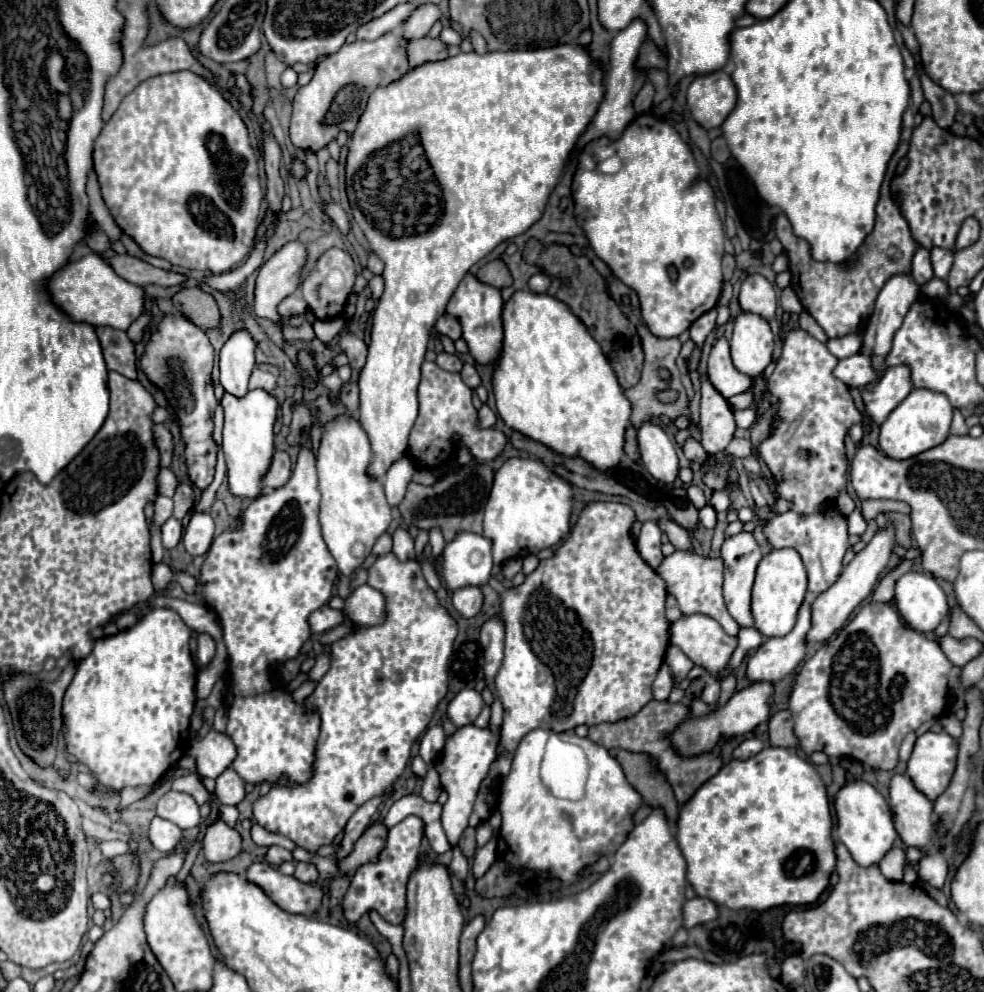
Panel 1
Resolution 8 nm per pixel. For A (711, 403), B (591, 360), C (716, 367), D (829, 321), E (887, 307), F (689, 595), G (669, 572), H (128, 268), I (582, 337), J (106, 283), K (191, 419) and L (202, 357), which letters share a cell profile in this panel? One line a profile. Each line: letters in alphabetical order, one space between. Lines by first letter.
A
B I
C
D
E
F G
H
J
K L

